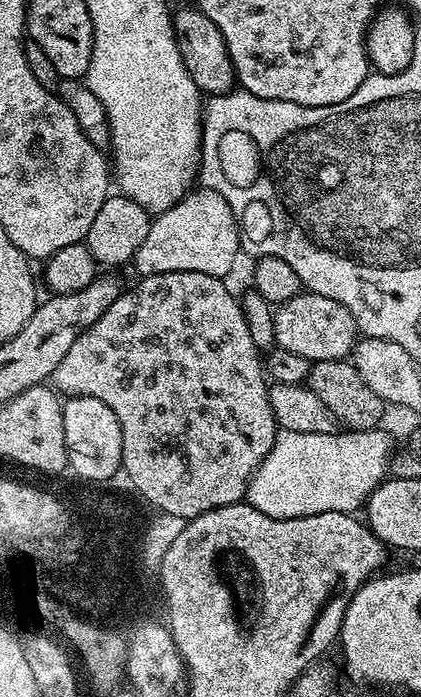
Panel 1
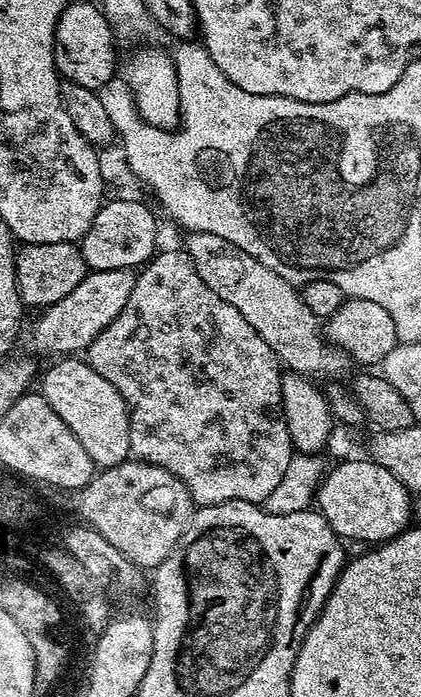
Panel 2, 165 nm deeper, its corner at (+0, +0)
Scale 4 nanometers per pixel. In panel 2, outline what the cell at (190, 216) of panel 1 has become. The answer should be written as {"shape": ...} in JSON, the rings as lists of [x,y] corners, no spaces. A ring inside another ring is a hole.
{"shape":[[[130,268],[122,270],[102,270],[101,272],[89,271],[62,298],[62,302],[54,302],[39,313],[40,316],[32,324],[28,332],[28,348],[37,357],[52,356],[51,358],[68,358],[73,354],[87,353],[88,348],[122,314],[122,306],[126,306],[126,298],[130,298],[130,290],[134,290],[137,273]]]}

